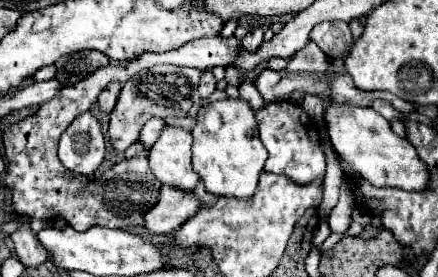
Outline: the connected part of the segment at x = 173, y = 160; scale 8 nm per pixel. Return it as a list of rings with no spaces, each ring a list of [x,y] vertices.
[[[166,127],[150,149],[150,169],[154,177],[170,187],[194,191],[200,177],[192,171],[192,135],[182,127]]]

